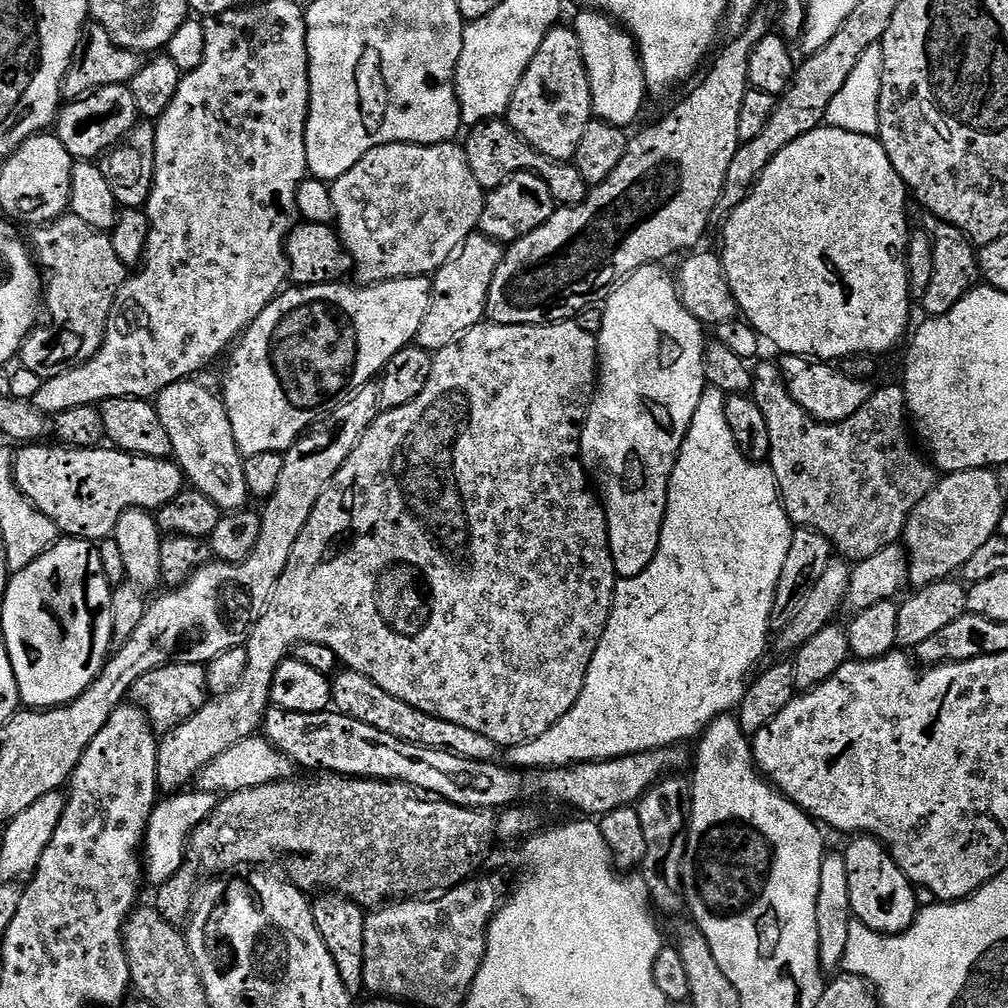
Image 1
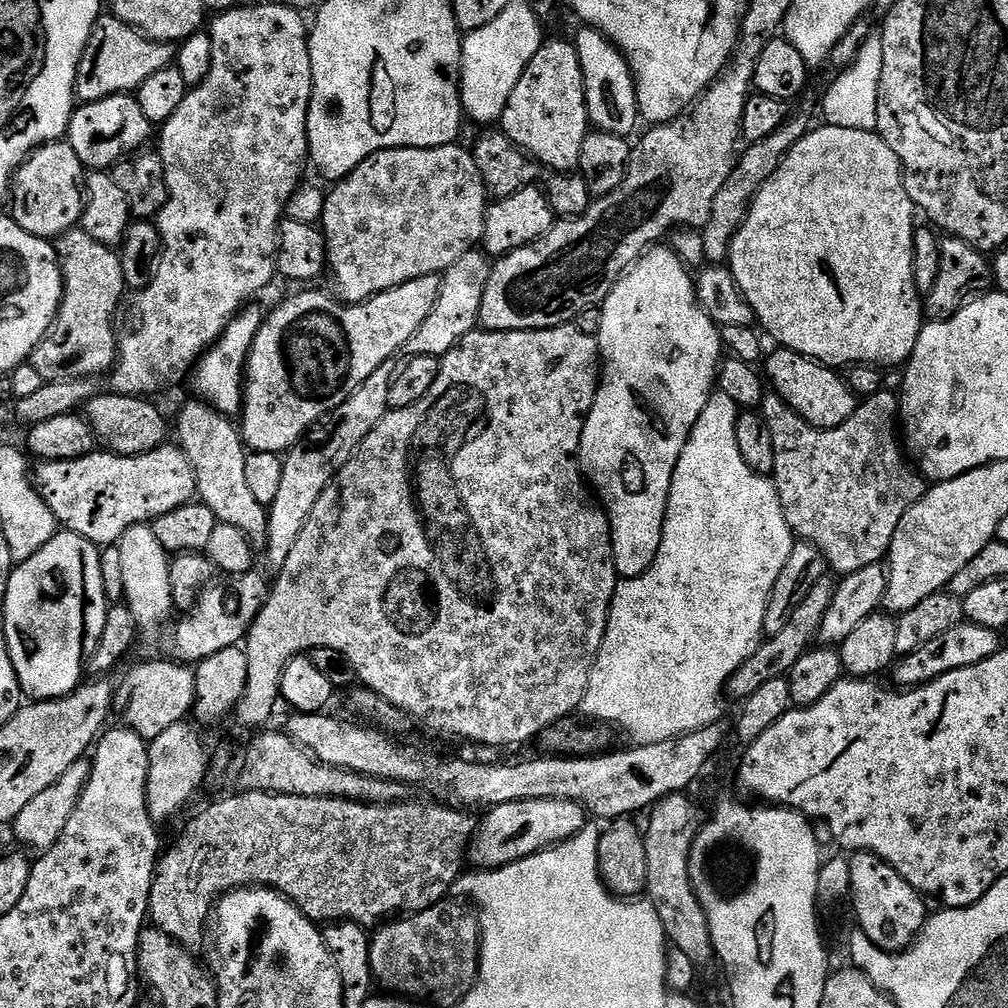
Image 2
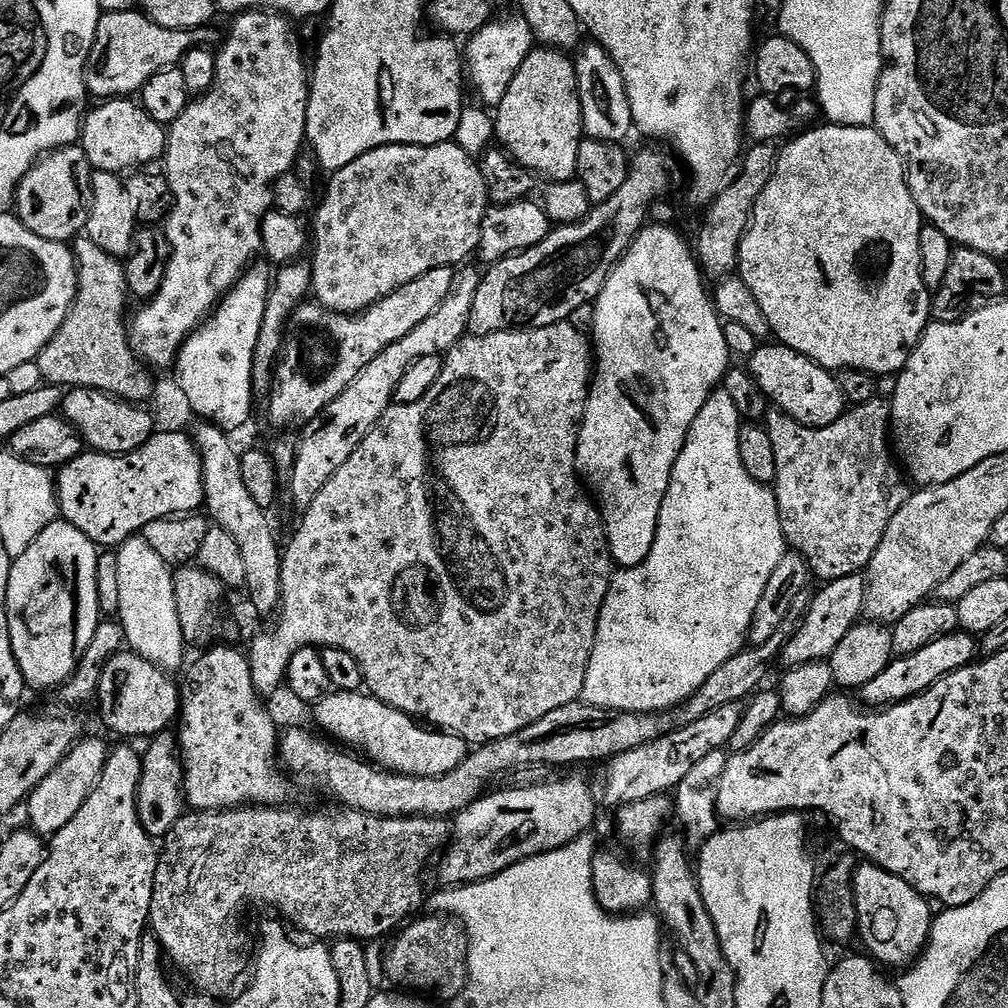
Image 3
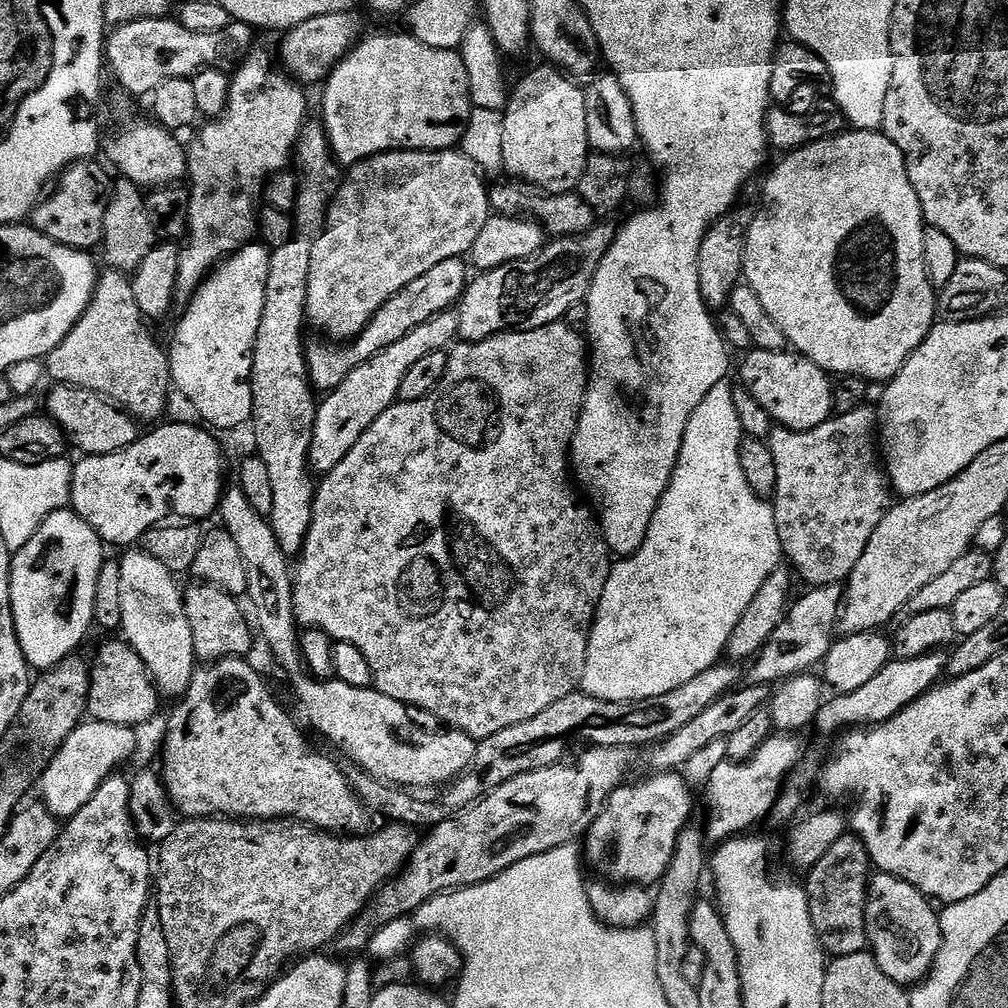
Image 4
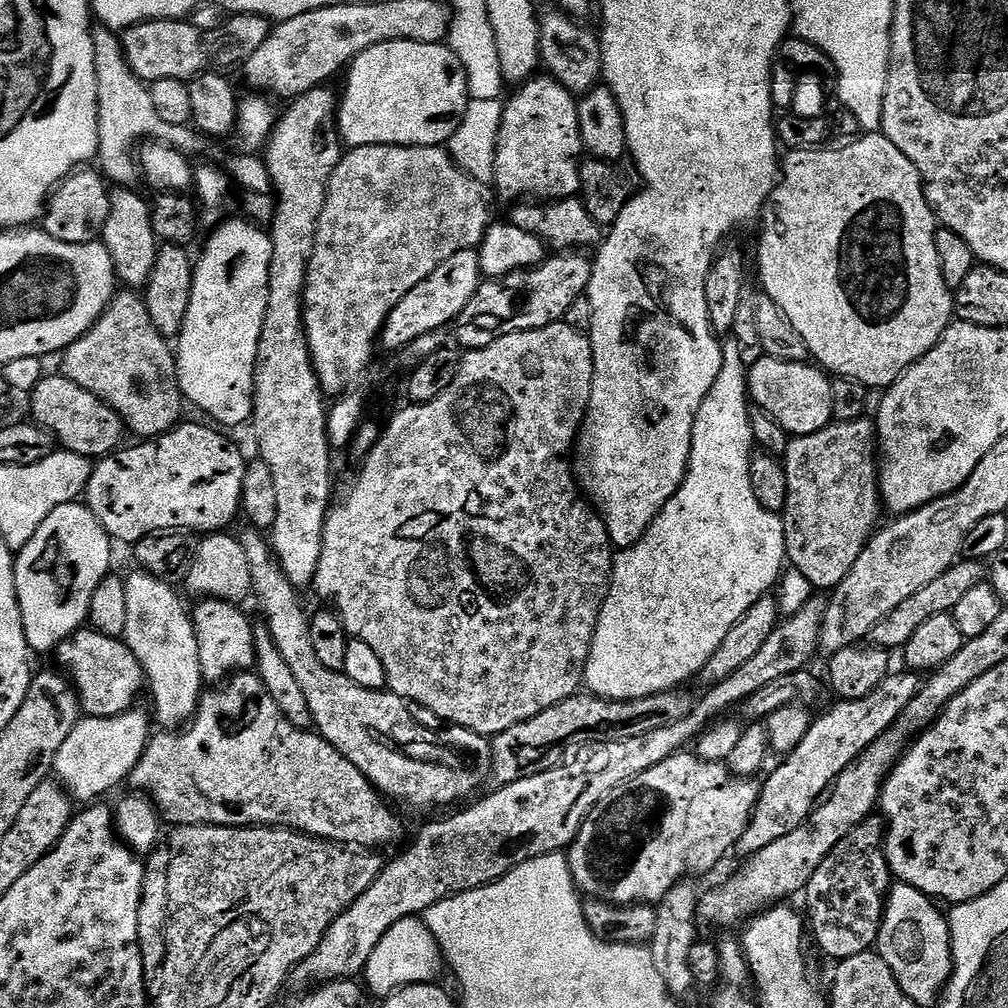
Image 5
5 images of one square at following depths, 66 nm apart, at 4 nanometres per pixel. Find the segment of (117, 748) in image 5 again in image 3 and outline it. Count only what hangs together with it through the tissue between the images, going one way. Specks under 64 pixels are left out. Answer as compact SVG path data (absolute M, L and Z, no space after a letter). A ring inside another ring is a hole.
M81 739L80 743L75 744L60 765L33 790L26 801L28 820L32 823L29 824L31 831L41 837L51 838L57 832L61 832L66 822L70 822L70 818L74 818L74 814L82 810L86 798L90 798L90 794L102 778L102 770L108 761L109 745L104 745L100 740L88 739Z

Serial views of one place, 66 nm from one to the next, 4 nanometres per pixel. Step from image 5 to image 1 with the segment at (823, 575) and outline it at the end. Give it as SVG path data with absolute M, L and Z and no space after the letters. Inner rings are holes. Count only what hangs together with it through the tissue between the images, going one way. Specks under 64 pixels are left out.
M757 363L752 368L752 391L758 410L766 417L770 430L770 467L780 490L780 503L793 525L821 532L833 549L849 562L859 562L878 554L903 537L908 516L930 494L938 472L927 459L912 449L908 428L904 425L908 397L899 383L876 388L871 398L850 418L840 424L814 422L790 394L783 371L772 364Z

